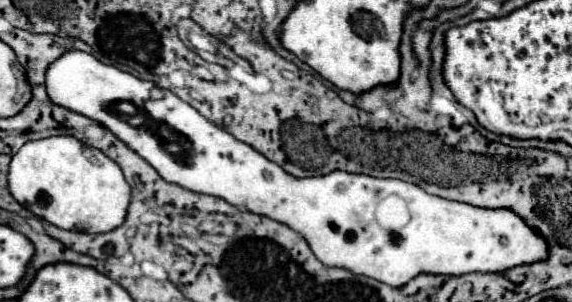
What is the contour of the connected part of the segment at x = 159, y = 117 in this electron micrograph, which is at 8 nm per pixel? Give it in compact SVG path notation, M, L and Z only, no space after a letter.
M69 50L51 62L45 72L45 86L53 104L103 124L143 160L147 160L167 182L223 198L233 206L245 206L249 212L263 214L291 226L295 232L305 236L313 254L325 266L345 268L353 274L363 274L389 286L403 286L423 272L451 276L469 272L505 272L509 268L547 258L545 240L511 210L477 208L427 194L417 184L407 184L403 180L371 178L343 170L317 178L293 178L249 144L235 140L227 130L211 124L173 92L163 90L153 82L139 80L115 66L107 66L87 52Z

